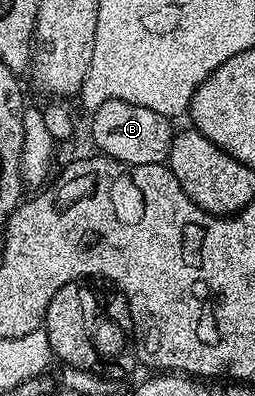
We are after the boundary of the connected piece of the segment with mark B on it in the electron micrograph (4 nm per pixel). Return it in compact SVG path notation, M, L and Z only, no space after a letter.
M110 99L102 107L91 110L92 141L106 157L121 161L123 165L162 165L170 155L174 136L173 122L150 111L150 107L138 107L122 99Z

